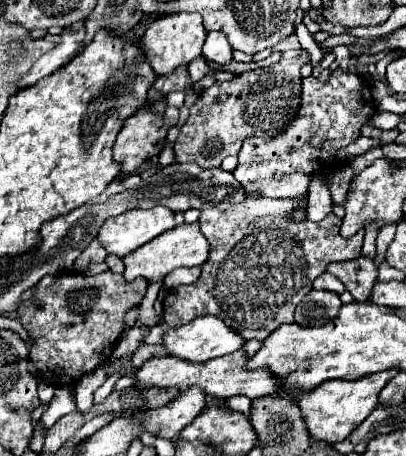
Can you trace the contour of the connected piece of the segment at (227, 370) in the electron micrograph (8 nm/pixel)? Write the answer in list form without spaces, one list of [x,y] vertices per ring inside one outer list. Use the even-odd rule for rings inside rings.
[[[244,349],[234,351],[226,357],[218,357],[218,359],[210,359],[206,363],[186,363],[184,359],[172,359],[172,357],[154,357],[150,361],[144,363],[144,367],[140,367],[136,371],[136,379],[138,379],[138,389],[148,389],[148,387],[176,387],[178,391],[186,391],[188,387],[196,385],[200,389],[204,389],[208,395],[214,395],[218,399],[228,399],[232,395],[246,395],[250,399],[256,397],[266,397],[266,395],[274,395],[274,387],[278,387],[278,383],[274,383],[274,375],[270,375],[270,371],[266,369],[246,369],[248,355]]]

